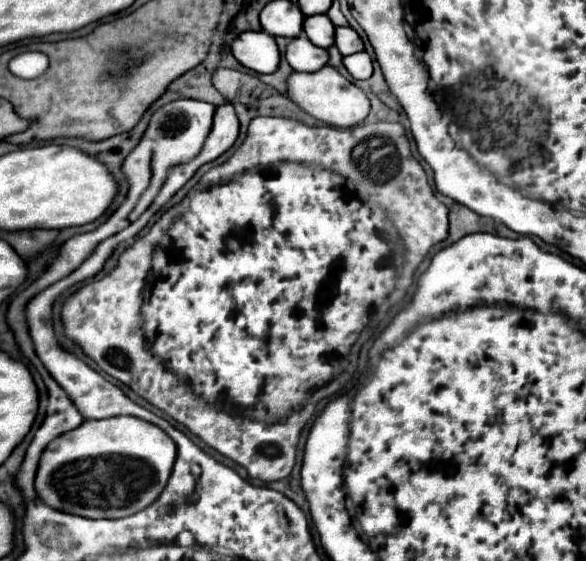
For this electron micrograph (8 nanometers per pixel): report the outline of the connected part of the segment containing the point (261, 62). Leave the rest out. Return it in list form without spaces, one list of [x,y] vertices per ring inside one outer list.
[[[245,31],[233,45],[235,59],[255,73],[273,73],[279,67],[279,49],[275,39],[265,31]]]

